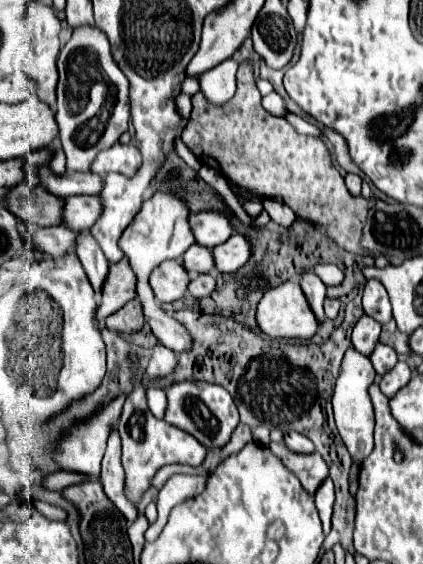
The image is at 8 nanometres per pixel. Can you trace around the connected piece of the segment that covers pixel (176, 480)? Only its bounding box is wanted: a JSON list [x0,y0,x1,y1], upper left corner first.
[145,474,207,542]

